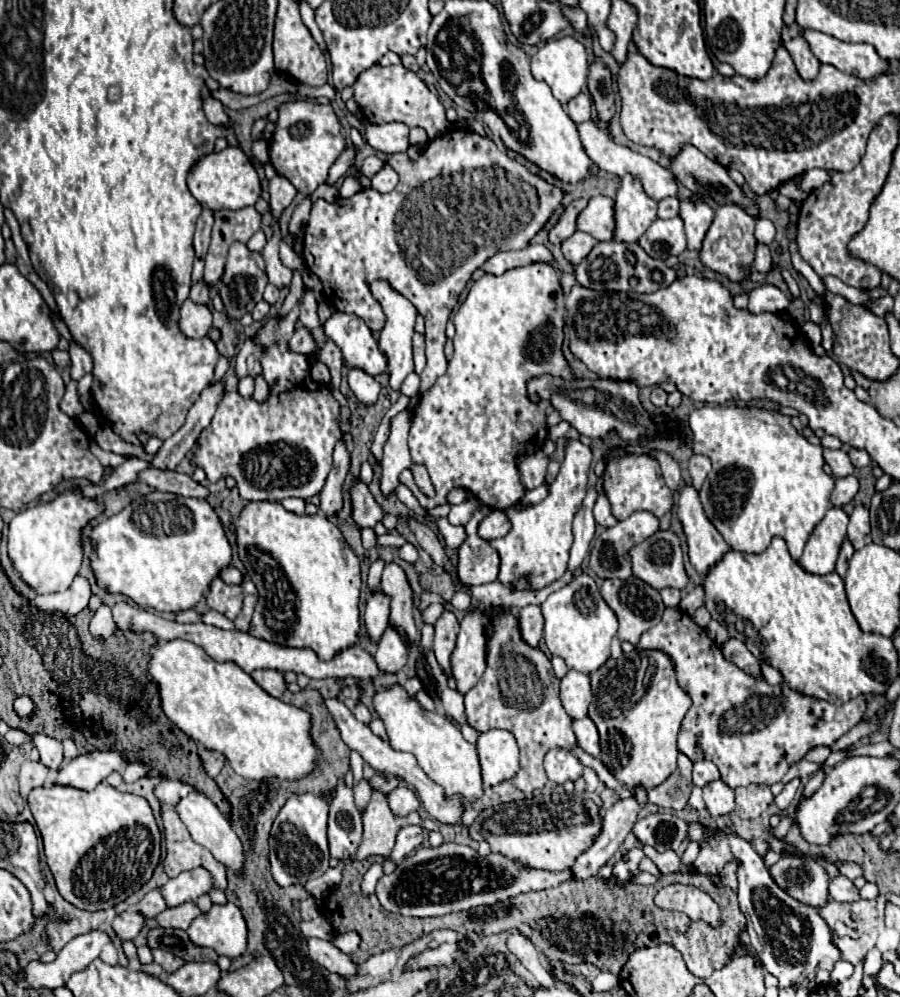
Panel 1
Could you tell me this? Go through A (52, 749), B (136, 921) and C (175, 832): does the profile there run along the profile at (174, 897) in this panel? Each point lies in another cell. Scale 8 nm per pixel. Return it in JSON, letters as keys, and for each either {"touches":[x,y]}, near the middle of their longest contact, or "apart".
{"A":"apart","B":"apart","C":{"touches":[193,869]}}

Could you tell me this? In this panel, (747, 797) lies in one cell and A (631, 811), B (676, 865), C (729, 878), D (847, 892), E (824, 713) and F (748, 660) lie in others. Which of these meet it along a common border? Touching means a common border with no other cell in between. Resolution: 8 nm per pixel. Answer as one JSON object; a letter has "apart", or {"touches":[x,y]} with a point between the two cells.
{"A":"apart","B":"apart","C":"apart","D":"apart","E":{"touches":[752,783]},"F":"apart"}

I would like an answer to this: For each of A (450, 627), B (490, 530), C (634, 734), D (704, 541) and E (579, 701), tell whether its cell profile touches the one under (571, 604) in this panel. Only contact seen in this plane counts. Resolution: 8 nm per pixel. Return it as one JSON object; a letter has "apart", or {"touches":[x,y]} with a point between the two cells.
{"A":"apart","B":"apart","C":{"touches":[600,666]},"D":"apart","E":{"touches":[579,671]}}

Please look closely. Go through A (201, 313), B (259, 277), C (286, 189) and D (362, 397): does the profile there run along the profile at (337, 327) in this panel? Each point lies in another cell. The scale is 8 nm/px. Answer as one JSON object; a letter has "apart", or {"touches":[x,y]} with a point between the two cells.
{"A":"apart","B":"apart","C":"apart","D":{"touches":[362,371]}}

